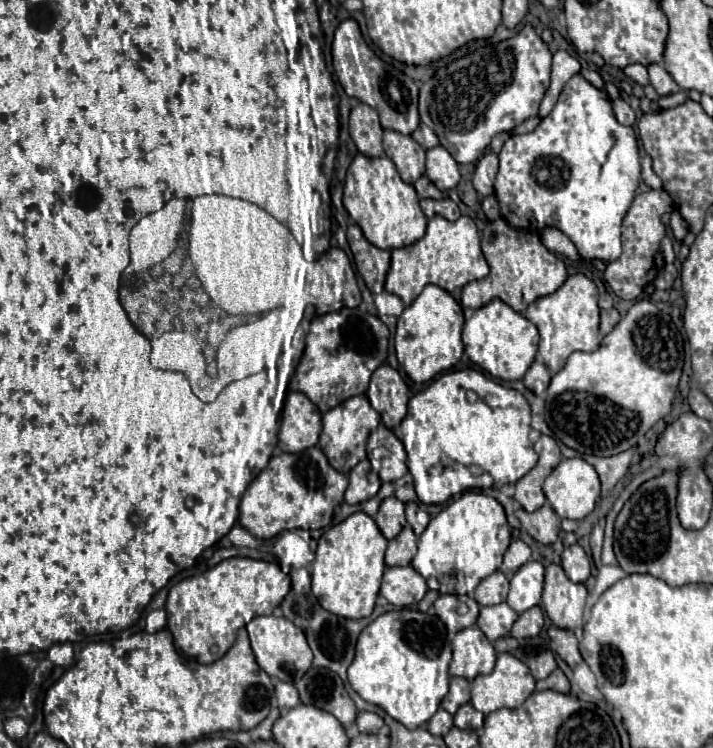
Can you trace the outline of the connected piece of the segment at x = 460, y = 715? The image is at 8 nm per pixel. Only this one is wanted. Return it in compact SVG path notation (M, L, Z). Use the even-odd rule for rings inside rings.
M470 703L462 705L454 715L454 725L458 729L480 729L484 723L484 715L476 711Z

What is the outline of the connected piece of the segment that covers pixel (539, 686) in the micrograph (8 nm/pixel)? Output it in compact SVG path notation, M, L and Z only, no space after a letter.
M556 669L546 679L536 681L536 691L546 691L546 689L552 689L552 691L558 691L558 693L568 693L570 691L570 683L568 683L566 675L560 669Z

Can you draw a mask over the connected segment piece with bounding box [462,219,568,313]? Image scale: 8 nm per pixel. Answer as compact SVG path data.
M496 219L486 225L482 231L482 251L490 265L490 273L462 289L462 307L480 309L492 299L500 299L514 311L522 313L532 301L558 291L568 279L564 261L550 253L538 235L516 231L504 219Z

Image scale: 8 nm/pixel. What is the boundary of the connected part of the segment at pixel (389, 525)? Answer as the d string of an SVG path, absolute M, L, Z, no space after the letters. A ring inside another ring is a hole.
M396 497L384 499L378 513L374 515L374 521L376 521L376 525L380 527L380 531L386 539L394 539L406 525L404 503L398 501Z

